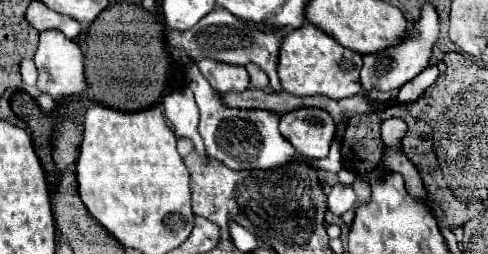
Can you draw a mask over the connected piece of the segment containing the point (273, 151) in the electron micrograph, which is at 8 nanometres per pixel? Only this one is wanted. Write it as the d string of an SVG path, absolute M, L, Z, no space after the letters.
M191 61L186 65L189 78L189 88L195 92L195 102L199 106L199 126L197 132L201 134L205 142L207 156L223 162L231 170L275 170L281 168L289 162L305 162L313 166L315 170L327 170L327 172L339 172L341 170L341 158L339 158L339 148L341 148L341 134L333 140L331 150L327 158L313 160L297 154L293 146L279 134L277 130L277 114L267 112L267 110L257 110L257 108L229 108L225 106L215 90L209 86L209 82L203 78L198 66Z

